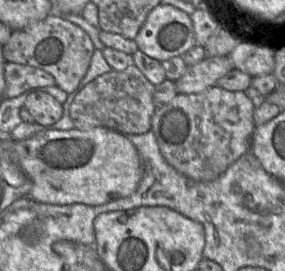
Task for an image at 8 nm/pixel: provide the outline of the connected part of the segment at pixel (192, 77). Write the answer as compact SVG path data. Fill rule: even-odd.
M229 56L206 57L201 62L187 66L185 73L175 81L178 94L195 94L215 86L218 79L234 69L234 64Z

